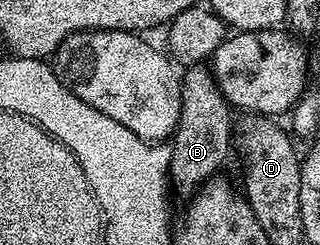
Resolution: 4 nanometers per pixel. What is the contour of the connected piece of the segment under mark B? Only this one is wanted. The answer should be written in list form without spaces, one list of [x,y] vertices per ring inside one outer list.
[[[207,63],[189,64],[180,76],[180,117],[176,130],[170,137],[172,157],[168,163],[170,184],[184,195],[191,197],[201,184],[213,179],[224,164],[228,151],[234,148],[233,109],[222,94]]]

